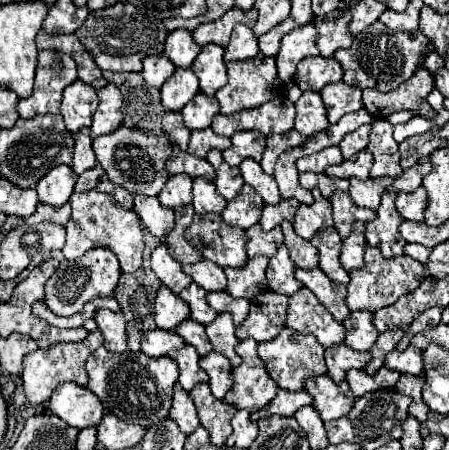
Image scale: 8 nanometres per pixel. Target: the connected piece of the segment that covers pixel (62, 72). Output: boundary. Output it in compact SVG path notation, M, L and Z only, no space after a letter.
M40 50L34 92L18 102L20 118L60 114L62 92L76 80L76 62L68 54L56 50Z

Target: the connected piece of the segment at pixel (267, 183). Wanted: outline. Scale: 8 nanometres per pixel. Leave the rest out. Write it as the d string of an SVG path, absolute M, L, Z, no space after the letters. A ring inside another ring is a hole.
M246 158L240 166L240 172L242 172L242 178L246 184L250 184L266 204L278 204L280 202L280 192L278 192L278 186L276 186L276 180L272 176L268 176L260 164L252 158Z

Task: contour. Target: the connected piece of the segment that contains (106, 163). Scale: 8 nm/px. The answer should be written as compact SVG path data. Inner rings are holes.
M122 124L118 130L104 134L102 138L96 138L92 146L108 178L114 184L124 186L130 194L156 196L168 180L168 172L164 164L166 164L166 158L170 156L172 142L164 134L154 134L152 130L134 130Z

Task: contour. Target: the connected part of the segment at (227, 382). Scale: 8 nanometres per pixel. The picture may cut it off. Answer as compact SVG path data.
M210 352L208 356L200 358L200 366L202 370L206 370L206 374L210 376L208 380L208 386L212 390L212 394L216 398L222 398L230 386L232 386L232 378L230 378L230 368L232 364L222 358L222 354L216 354L216 352Z

